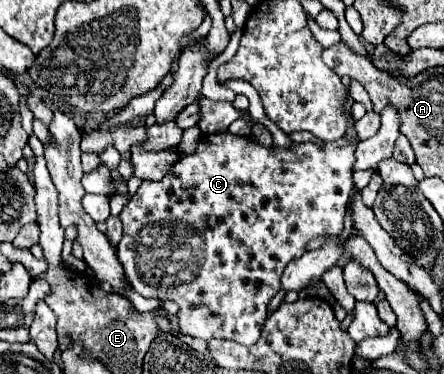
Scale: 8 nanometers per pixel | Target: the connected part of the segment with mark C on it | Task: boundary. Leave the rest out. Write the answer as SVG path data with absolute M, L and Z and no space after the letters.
M230 131L216 133L216 135L202 135L200 141L198 141L196 151L190 153L190 155L182 155L182 157L172 165L170 173L168 173L164 179L160 179L160 181L142 181L140 189L136 191L136 195L128 201L128 205L126 205L126 207L122 209L122 213L120 213L120 221L122 221L124 231L122 231L122 239L120 239L120 243L116 245L116 255L120 257L120 263L124 265L124 273L126 273L128 281L130 281L132 289L138 291L142 297L158 299L158 301L162 301L162 303L164 303L164 301L174 301L174 303L180 307L180 311L178 311L178 327L180 327L180 333L188 333L188 335L198 337L198 339L204 339L204 341L210 341L210 339L214 339L214 337L220 337L220 339L232 339L232 341L238 341L238 343L242 343L242 345L252 345L252 343L256 343L258 337L260 337L260 329L262 329L262 325L264 325L264 321L266 321L266 305L268 305L270 299L280 291L280 275L282 275L284 267L288 265L288 261L300 257L300 255L306 251L306 245L308 245L310 239L314 239L314 237L318 237L318 235L340 235L340 231L342 231L342 223L344 223L344 215L346 215L346 203L348 203L348 199L350 199L350 193L354 191L354 181L352 181L354 147L356 147L356 141L348 143L348 141L344 141L344 139L338 139L338 141L332 141L332 143L294 143L294 145L290 145L288 149L282 149L282 147L264 147L264 145L256 143L254 139L250 139L250 137L232 135Z

